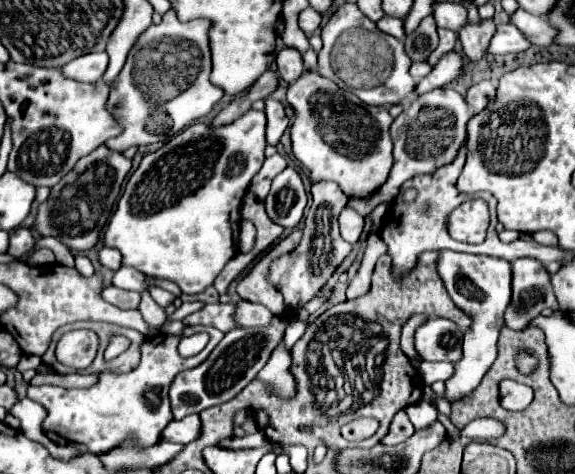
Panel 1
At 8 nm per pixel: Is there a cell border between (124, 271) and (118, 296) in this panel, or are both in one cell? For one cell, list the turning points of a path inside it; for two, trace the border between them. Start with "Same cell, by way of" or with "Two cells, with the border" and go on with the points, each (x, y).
Two cells, with the border (113, 285), (119, 288), (124, 288), (127, 290), (137, 291), (141, 293)

